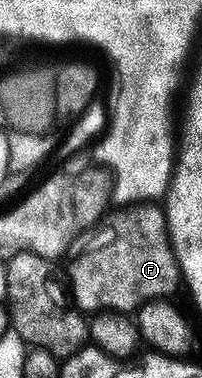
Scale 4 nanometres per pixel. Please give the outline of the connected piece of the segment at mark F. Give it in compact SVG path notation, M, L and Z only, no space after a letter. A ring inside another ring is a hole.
M129 205L124 209L119 209L116 215L114 215L114 213L108 214L106 218L96 223L94 227L90 227L88 231L77 236L71 248L67 250L65 262L67 262L67 275L65 271L65 279L69 284L72 300L75 306L84 313L98 313L101 311L135 313L138 312L144 303L147 303L151 299L161 299L170 296L172 294L170 291L173 290L175 286L180 286L181 283L181 272L179 262L175 256L175 246L171 244L171 232L167 229L167 213L166 210L159 205Z

